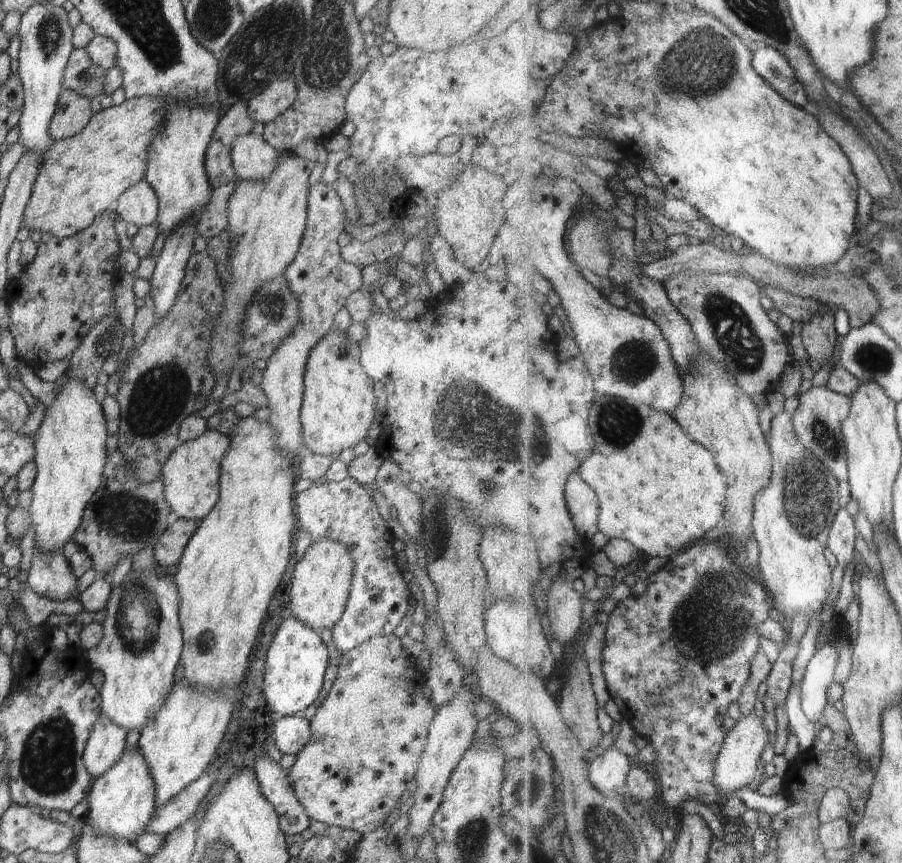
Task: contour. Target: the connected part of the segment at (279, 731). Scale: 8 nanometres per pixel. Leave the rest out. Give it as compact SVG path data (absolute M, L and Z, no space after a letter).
M301 714L279 717L272 734L278 750L294 757L304 748L310 736L310 722Z

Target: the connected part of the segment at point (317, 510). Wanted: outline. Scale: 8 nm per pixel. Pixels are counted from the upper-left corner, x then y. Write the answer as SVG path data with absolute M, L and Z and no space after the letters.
M351 477L342 480L342 482L323 480L315 482L308 490L304 490L300 494L295 493L293 504L297 534L306 532L311 537L311 544L322 540L322 538L340 540L344 546L348 546L350 558L352 558L352 564L354 564L344 613L340 621L331 630L334 648L346 653L357 648L370 638L392 635L394 630L403 622L403 619L406 618L413 599L411 591L407 588L409 575L406 570L400 570L396 565L398 552L394 549L394 542L396 542L397 538L378 512L373 497L368 494L368 490Z

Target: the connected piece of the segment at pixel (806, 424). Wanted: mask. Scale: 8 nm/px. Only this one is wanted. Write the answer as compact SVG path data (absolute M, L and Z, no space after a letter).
M812 387L800 396L800 405L795 415L795 427L800 438L812 450L817 461L828 466L828 470L841 482L849 481L850 462L847 455L847 438L843 433L843 422L852 408L852 397L837 393L830 387Z

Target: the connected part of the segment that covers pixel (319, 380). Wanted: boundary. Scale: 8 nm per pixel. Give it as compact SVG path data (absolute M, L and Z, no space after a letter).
M330 330L308 354L300 420L304 445L313 454L334 457L343 450L356 447L368 438L375 418L375 380L360 364L358 344L346 339L345 335L346 331Z

